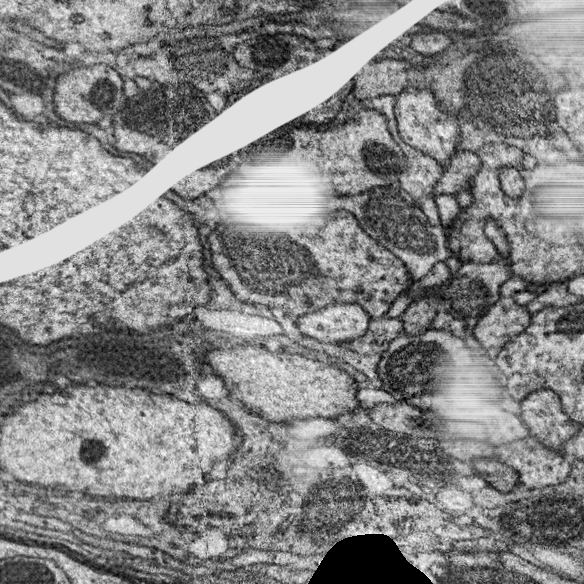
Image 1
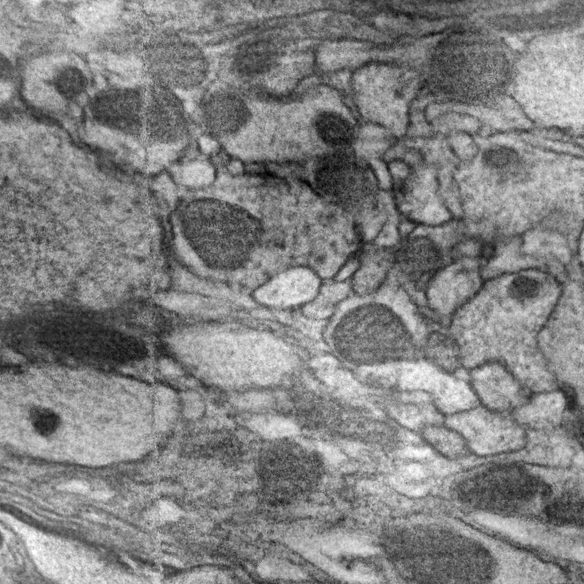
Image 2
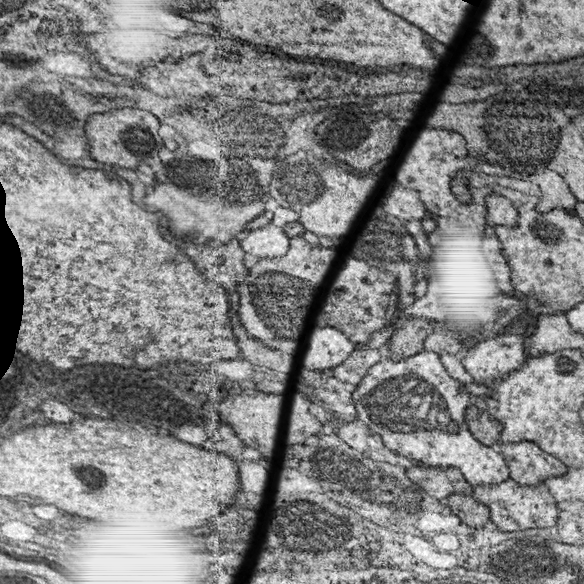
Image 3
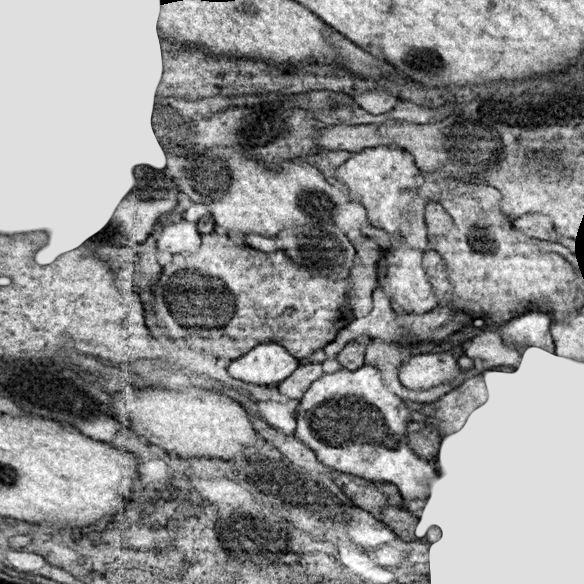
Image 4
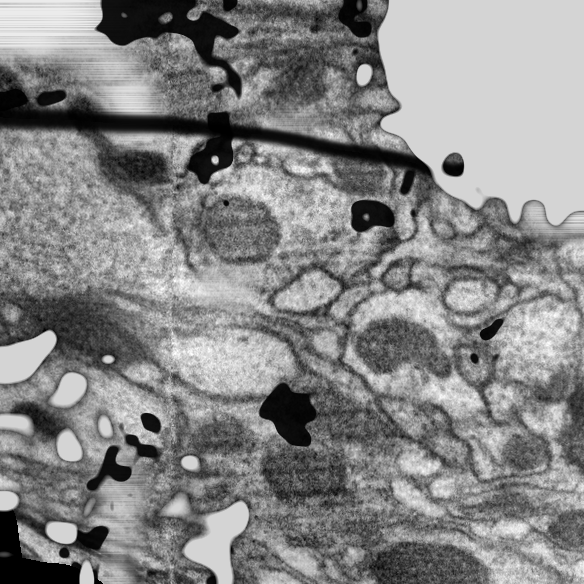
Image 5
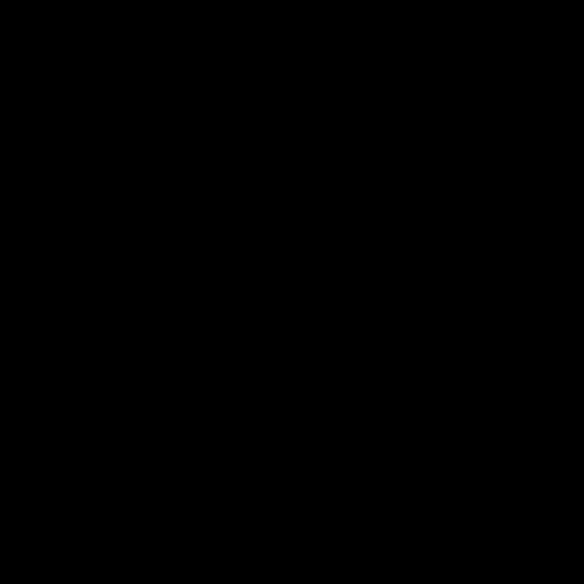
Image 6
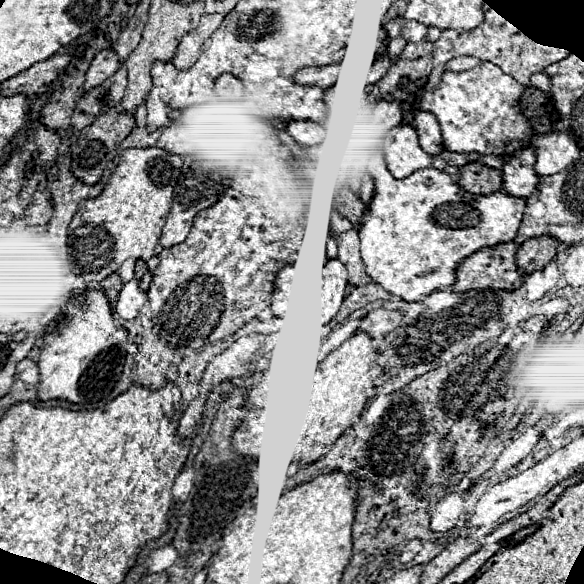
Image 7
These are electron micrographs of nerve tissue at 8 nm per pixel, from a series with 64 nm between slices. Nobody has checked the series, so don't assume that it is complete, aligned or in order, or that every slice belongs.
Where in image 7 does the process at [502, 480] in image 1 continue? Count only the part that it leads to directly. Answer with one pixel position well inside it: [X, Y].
[536, 254]

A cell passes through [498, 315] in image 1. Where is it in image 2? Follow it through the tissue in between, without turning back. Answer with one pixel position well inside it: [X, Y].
[450, 290]

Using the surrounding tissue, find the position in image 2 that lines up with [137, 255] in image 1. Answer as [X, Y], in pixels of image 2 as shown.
[98, 233]

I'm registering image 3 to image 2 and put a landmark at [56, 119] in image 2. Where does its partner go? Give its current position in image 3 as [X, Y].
[128, 183]

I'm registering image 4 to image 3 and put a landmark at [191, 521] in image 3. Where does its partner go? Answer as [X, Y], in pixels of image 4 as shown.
[96, 518]

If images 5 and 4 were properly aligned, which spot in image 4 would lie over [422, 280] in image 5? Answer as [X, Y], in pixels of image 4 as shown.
[377, 358]

